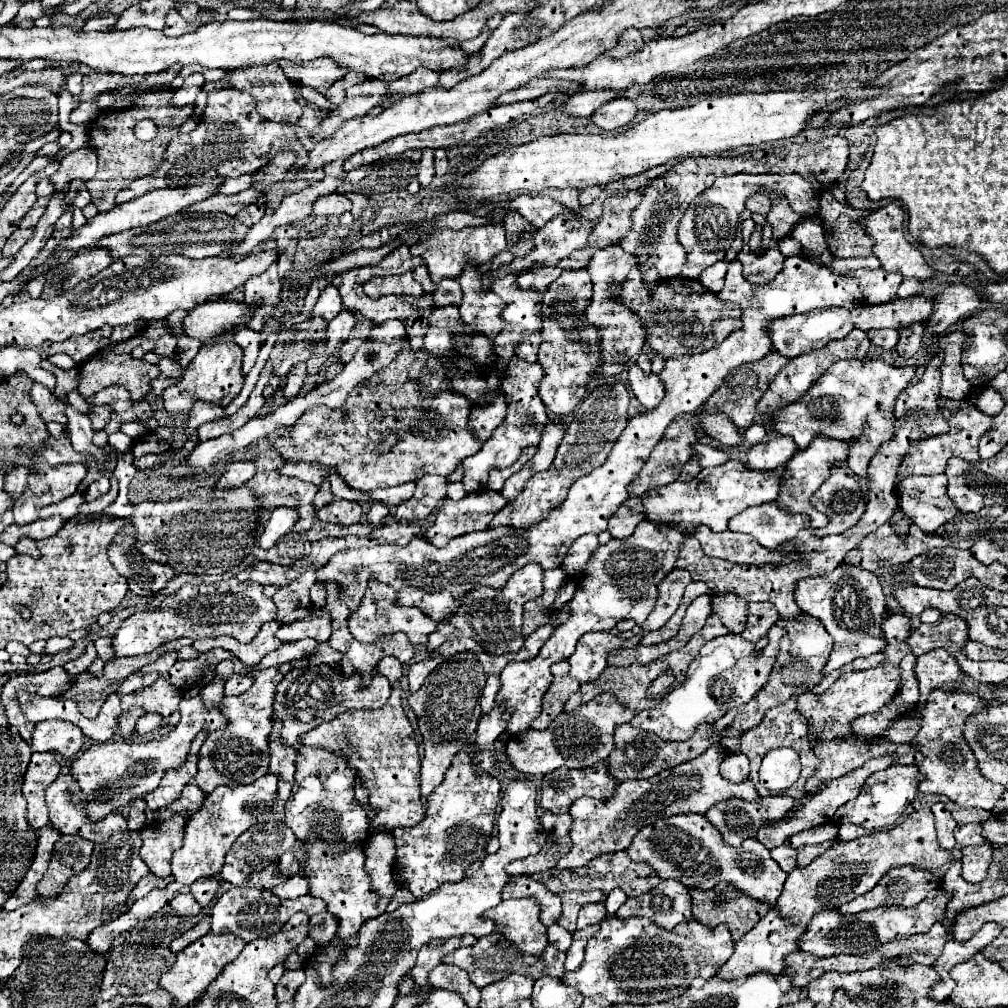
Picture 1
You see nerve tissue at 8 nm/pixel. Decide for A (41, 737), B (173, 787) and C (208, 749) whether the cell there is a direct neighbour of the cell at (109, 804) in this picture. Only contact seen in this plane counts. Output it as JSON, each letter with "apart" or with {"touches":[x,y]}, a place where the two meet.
{"A":{"touches":[80,753]},"B":{"touches":[177,768]},"C":{"touches":[224,725]}}

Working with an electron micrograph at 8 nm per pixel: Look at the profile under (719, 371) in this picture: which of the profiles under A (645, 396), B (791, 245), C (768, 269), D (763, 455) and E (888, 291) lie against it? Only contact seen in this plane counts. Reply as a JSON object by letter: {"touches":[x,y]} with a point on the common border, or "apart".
{"A":{"touches":[663,394]},"B":{"touches":[795,255]},"C":{"touches":[756,283]},"D":"apart","E":{"touches":[859,289]}}

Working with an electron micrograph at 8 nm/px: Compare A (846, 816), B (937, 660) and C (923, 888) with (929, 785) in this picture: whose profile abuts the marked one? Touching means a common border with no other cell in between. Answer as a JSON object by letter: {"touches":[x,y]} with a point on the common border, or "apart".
{"A":{"touches":[923,776]},"B":{"touches":[927,698]},"C":"apart"}

